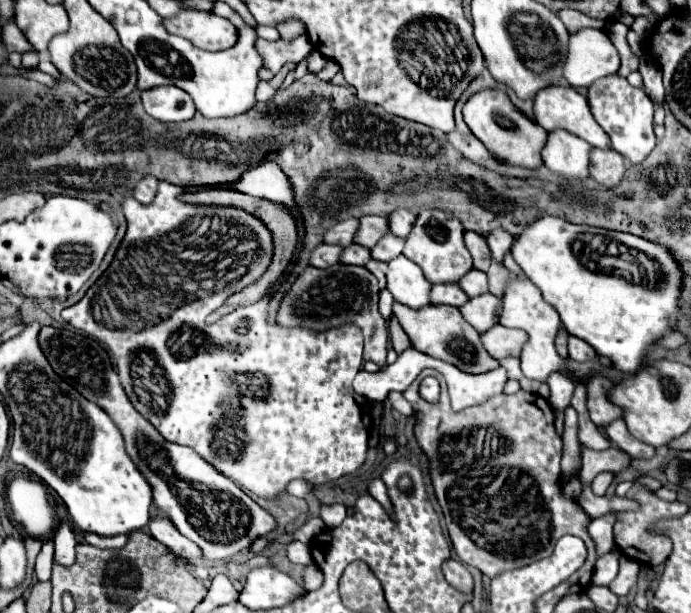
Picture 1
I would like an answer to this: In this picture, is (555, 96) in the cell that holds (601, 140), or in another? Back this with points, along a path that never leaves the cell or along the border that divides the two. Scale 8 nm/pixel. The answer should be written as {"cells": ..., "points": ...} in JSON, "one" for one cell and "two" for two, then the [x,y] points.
{"cells":"one","points":[[573,121]]}

